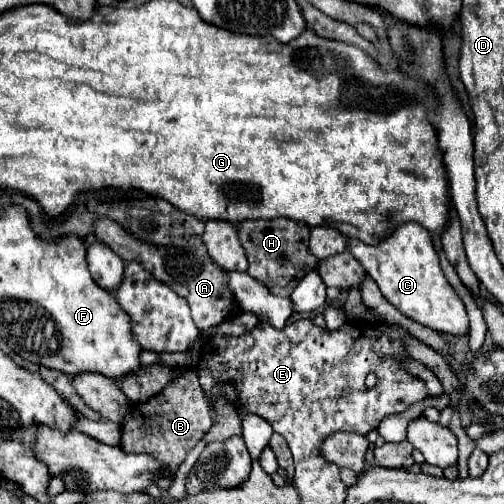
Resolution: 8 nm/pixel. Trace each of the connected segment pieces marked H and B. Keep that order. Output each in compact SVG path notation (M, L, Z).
M288 218L276 220L246 220L238 224L240 242L246 250L250 268L248 274L262 282L276 296L290 296L296 284L312 270L316 270L318 260L310 254L308 240L310 228L306 224L296 224Z
M180 370L178 376L164 388L164 392L152 396L144 404L132 404L122 434L122 450L146 452L164 464L182 464L188 450L194 448L210 430L212 418L204 392L198 382L196 370Z

